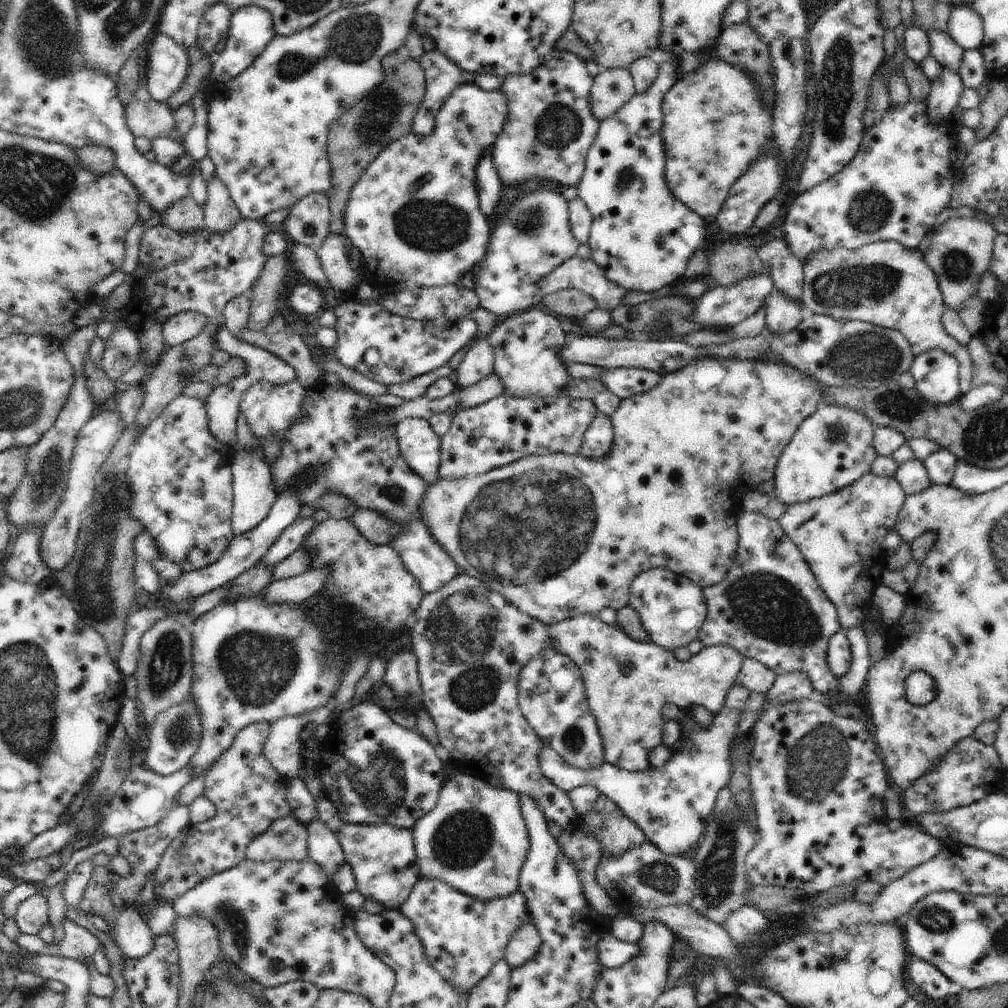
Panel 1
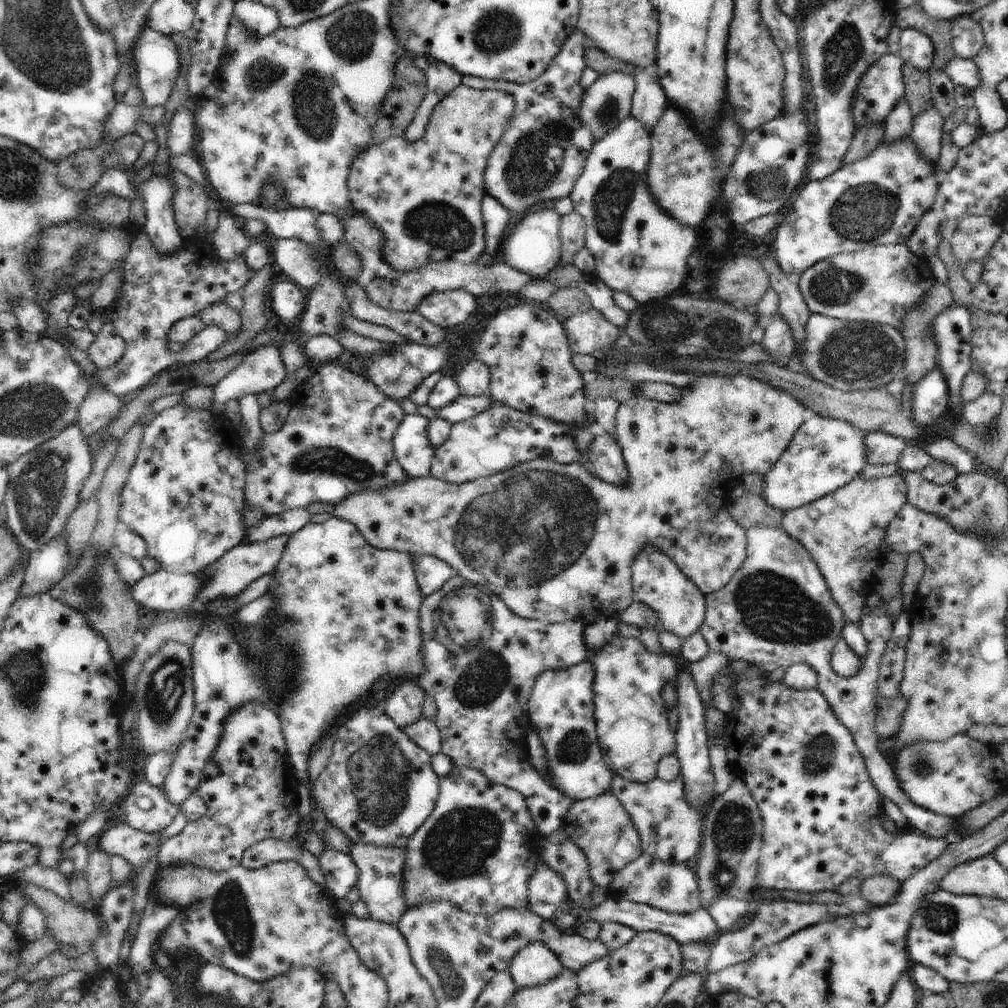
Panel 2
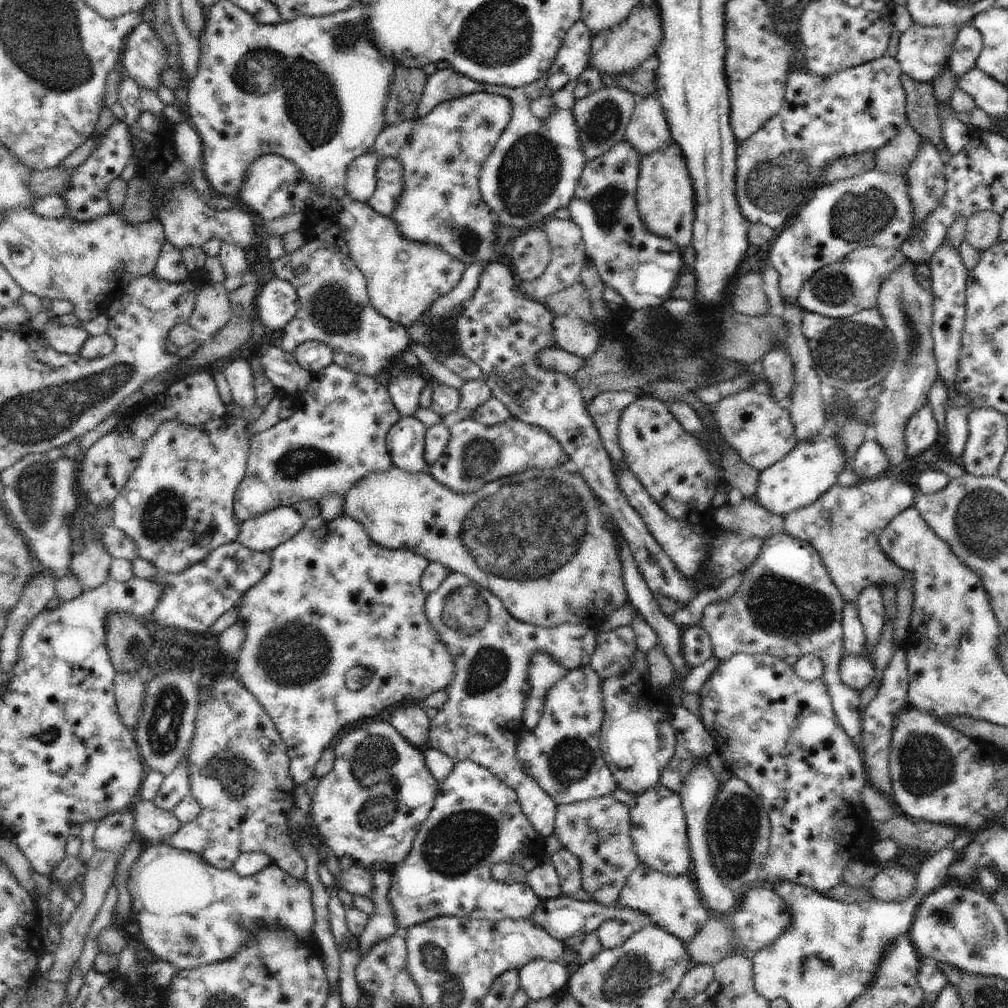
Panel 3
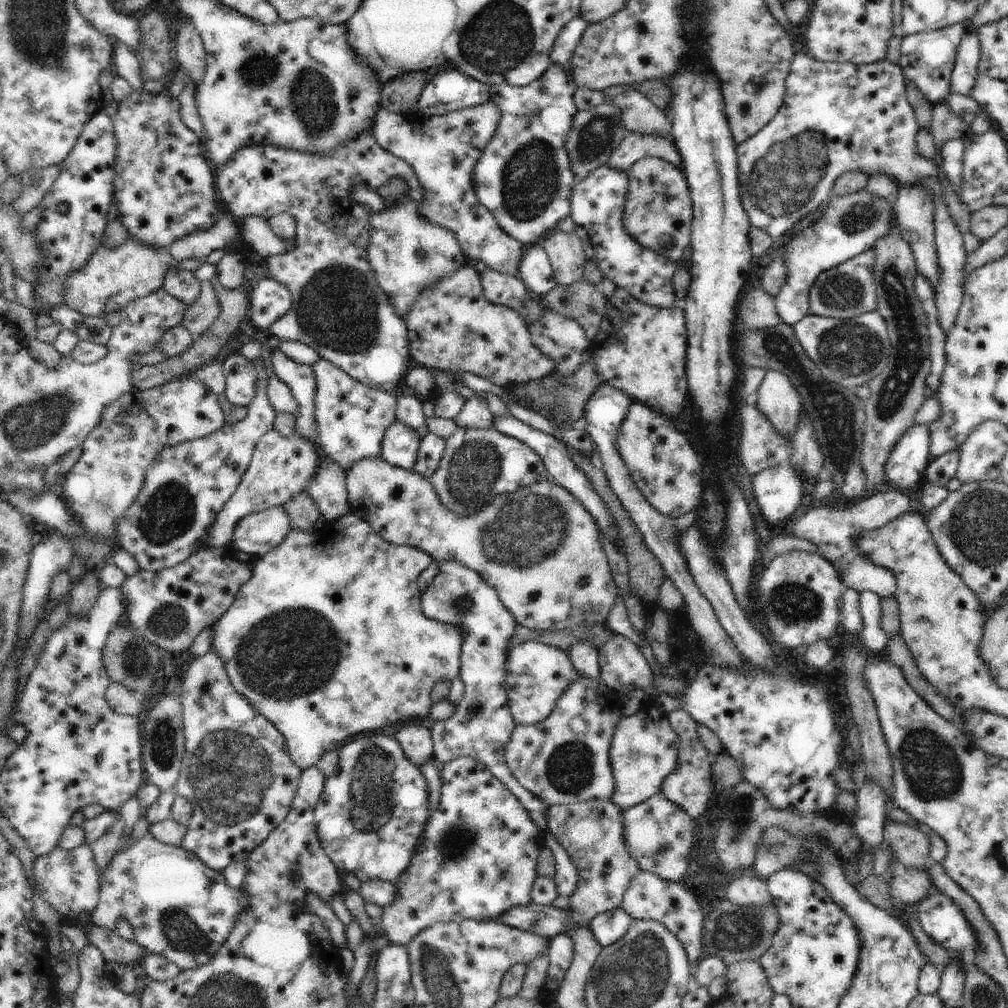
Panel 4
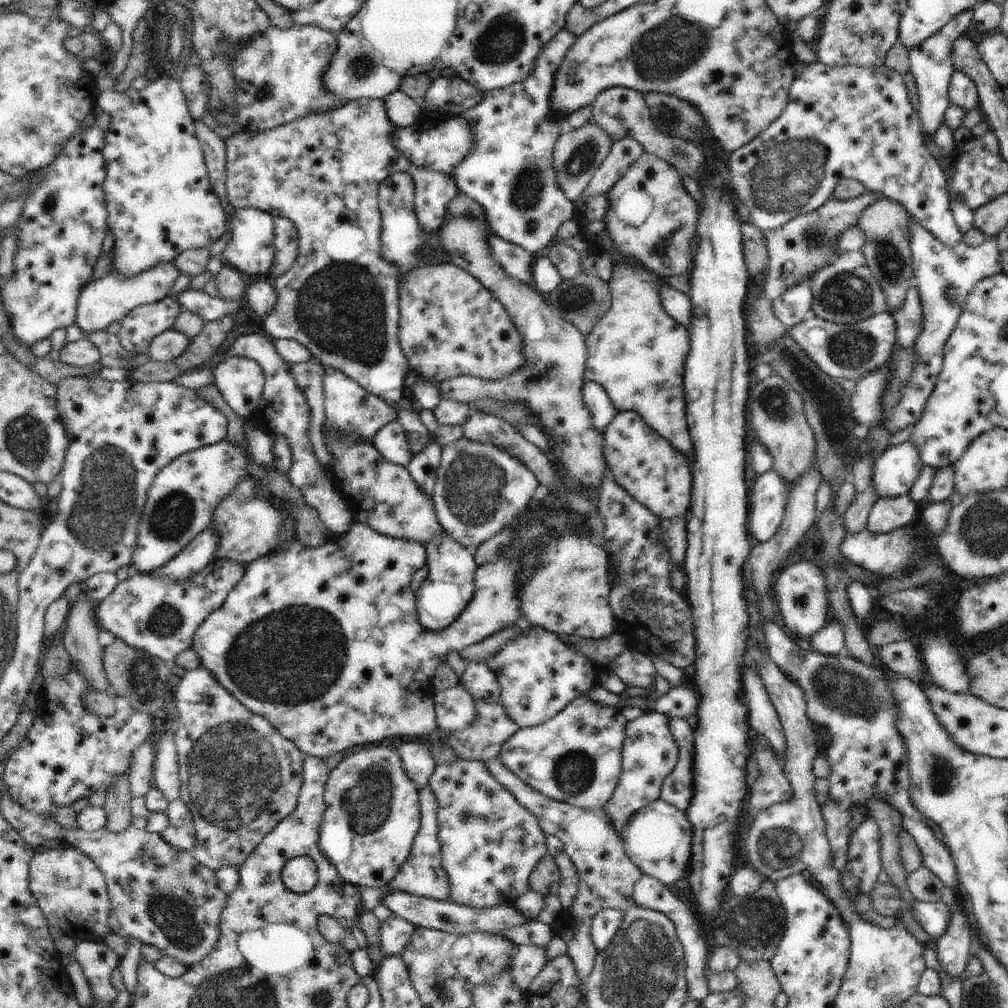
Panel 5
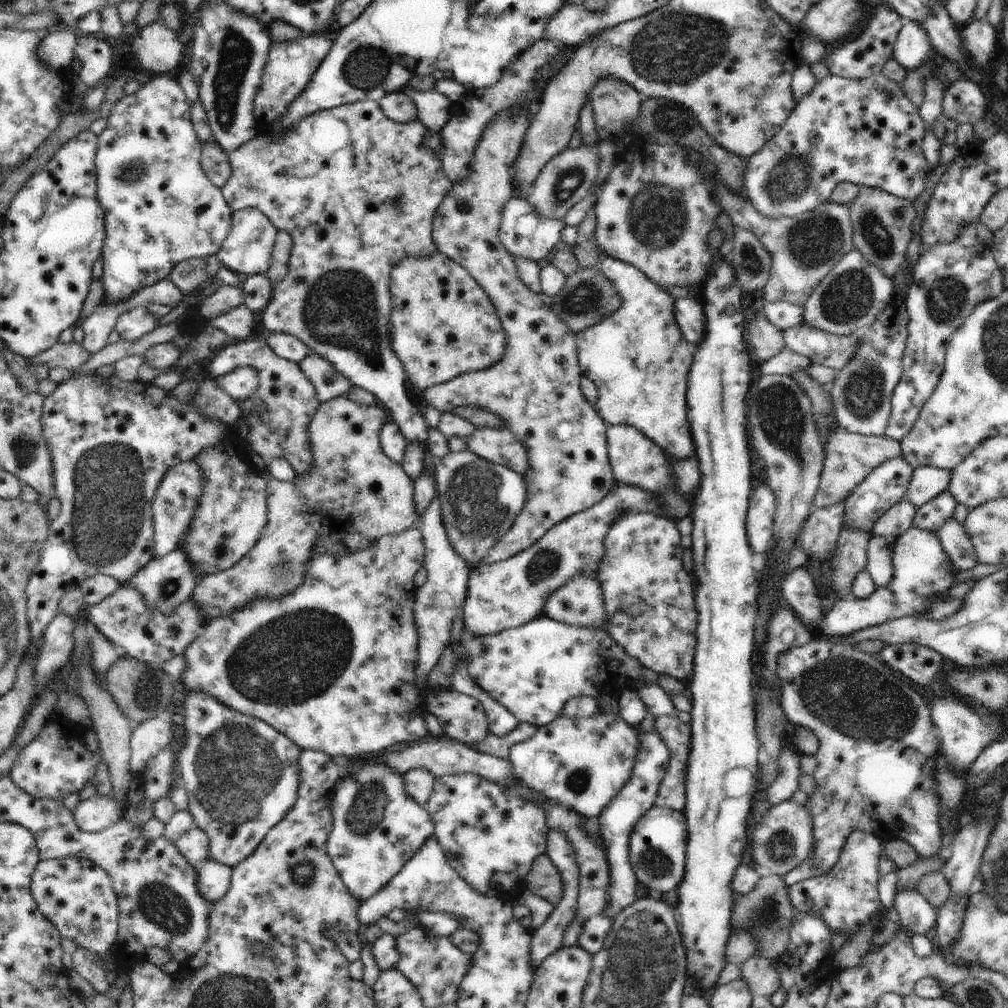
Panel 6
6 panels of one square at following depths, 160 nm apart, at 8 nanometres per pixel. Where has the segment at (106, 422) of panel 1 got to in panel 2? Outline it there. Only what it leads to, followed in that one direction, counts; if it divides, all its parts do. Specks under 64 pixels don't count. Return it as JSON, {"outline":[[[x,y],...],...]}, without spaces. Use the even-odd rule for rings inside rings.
{"outline":[[[63,534],[42,548],[27,554],[25,575],[20,597],[49,593],[65,577],[69,550]]]}

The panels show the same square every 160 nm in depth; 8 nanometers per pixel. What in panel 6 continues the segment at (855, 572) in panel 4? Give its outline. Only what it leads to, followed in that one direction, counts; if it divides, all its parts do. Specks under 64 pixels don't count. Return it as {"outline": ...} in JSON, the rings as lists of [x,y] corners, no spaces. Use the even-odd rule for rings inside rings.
{"outline":[[[902,498],[875,522],[872,535],[884,537],[892,542],[912,527],[916,509],[913,504]]]}

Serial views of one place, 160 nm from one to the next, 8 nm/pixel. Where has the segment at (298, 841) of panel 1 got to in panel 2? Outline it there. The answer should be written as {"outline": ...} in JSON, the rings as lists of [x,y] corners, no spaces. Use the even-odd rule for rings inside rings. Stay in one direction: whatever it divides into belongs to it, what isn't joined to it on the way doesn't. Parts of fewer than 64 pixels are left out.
{"outline":[[[264,839],[245,850],[241,865],[245,869],[261,869],[278,861],[295,860],[310,875],[310,878],[326,889],[324,874],[320,870],[318,859],[295,840]]]}

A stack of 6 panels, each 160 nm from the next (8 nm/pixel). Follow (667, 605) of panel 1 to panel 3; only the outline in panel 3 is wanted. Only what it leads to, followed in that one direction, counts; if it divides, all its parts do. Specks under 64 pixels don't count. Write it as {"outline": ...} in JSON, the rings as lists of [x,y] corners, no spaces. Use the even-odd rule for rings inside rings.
{"outline":[[[494,261],[484,267],[478,279],[479,285],[471,296],[471,303],[461,312],[455,322],[456,334],[460,340],[462,354],[471,358],[484,373],[484,380],[491,388],[491,393],[500,399],[513,414],[529,425],[543,428],[553,436],[569,456],[570,466],[580,473],[586,484],[593,490],[595,496],[602,502],[614,520],[618,532],[628,543],[640,572],[653,593],[662,594],[680,602],[680,608],[687,605],[698,592],[693,591],[687,583],[685,576],[679,571],[672,559],[662,550],[656,539],[650,534],[648,527],[637,510],[628,502],[626,495],[620,490],[617,483],[617,474],[613,470],[608,451],[601,444],[599,432],[594,426],[586,405],[583,401],[579,386],[573,381],[573,376],[559,372],[548,372],[539,367],[537,354],[544,347],[554,347],[553,330],[551,322],[554,318],[543,301],[535,301],[522,295],[520,280],[516,278],[511,267]]]}

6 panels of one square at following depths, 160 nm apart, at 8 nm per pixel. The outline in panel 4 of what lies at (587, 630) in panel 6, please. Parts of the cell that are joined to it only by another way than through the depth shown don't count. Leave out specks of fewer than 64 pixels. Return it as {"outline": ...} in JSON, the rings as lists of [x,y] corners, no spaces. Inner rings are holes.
{"outline":[[[528,641],[512,647],[506,657],[505,671],[505,687],[517,725],[535,725],[546,720],[558,699],[579,677],[566,651],[538,641]]]}

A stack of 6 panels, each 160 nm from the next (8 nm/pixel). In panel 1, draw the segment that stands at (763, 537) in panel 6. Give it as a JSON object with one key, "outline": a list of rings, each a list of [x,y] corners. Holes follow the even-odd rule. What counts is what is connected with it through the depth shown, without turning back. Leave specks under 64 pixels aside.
{"outline":[[[818,403],[816,410],[802,422],[782,452],[775,468],[772,494],[790,506],[822,498],[856,482],[871,472],[877,457],[872,446],[874,431],[873,424],[862,413]]]}

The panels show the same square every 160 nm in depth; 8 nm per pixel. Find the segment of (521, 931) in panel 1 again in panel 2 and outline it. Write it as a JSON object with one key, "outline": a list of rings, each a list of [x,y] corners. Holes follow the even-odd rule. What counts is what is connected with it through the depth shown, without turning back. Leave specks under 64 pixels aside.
{"outline":[[[530,942],[510,962],[508,972],[515,988],[532,988],[549,984],[562,974],[562,964],[544,942]]]}

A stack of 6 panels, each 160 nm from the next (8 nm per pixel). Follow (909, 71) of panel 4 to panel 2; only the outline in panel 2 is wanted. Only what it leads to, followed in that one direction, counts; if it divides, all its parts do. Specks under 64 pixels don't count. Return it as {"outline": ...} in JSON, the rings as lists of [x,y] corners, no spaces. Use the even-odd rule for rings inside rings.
{"outline":[[[908,28],[901,32],[899,56],[904,63],[928,71],[935,60],[935,47],[930,37],[918,29]]]}

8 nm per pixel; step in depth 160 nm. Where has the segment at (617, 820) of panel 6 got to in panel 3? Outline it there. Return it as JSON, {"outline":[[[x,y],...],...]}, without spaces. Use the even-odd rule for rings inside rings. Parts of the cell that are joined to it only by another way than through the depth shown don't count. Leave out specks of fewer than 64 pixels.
{"outline":[[[640,649],[633,656],[633,667],[624,677],[603,680],[605,719],[600,729],[600,748],[617,788],[641,795],[659,783],[662,771],[675,753],[677,743],[670,709],[672,698],[655,689],[649,681],[646,654]]]}

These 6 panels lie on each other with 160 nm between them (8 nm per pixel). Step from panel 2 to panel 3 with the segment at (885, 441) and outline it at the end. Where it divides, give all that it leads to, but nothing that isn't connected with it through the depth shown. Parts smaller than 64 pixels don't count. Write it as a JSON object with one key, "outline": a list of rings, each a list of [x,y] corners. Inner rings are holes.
{"outline":[[[870,440],[860,445],[850,466],[858,482],[862,482],[886,475],[888,463],[888,457],[883,453],[882,447],[875,440]]]}

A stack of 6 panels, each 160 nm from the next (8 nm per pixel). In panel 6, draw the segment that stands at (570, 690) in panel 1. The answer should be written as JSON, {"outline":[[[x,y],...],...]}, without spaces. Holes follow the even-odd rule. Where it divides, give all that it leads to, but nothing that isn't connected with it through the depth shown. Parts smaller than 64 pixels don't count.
{"outline":[[[596,713],[582,718],[556,717],[550,724],[537,727],[530,740],[516,743],[508,759],[518,781],[590,818],[598,817],[626,786],[638,749],[638,735],[622,717]]]}

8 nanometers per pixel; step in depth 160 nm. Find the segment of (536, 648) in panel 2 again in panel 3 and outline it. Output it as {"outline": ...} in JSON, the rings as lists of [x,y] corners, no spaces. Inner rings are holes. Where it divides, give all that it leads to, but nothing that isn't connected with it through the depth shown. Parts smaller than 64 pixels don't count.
{"outline":[[[461,572],[448,573],[445,581],[427,595],[425,613],[447,644],[450,654],[454,655],[456,663],[455,679],[446,688],[449,697],[435,716],[430,718],[428,748],[447,754],[455,764],[469,760],[485,766],[499,781],[515,790],[526,818],[540,836],[549,837],[555,830],[557,804],[520,768],[516,756],[517,740],[525,728],[521,722],[525,698],[530,692],[527,679],[529,660],[534,651],[546,651],[568,670],[590,665],[592,653],[596,650],[598,631],[582,623],[562,623],[548,629],[516,620],[500,598]]]}

